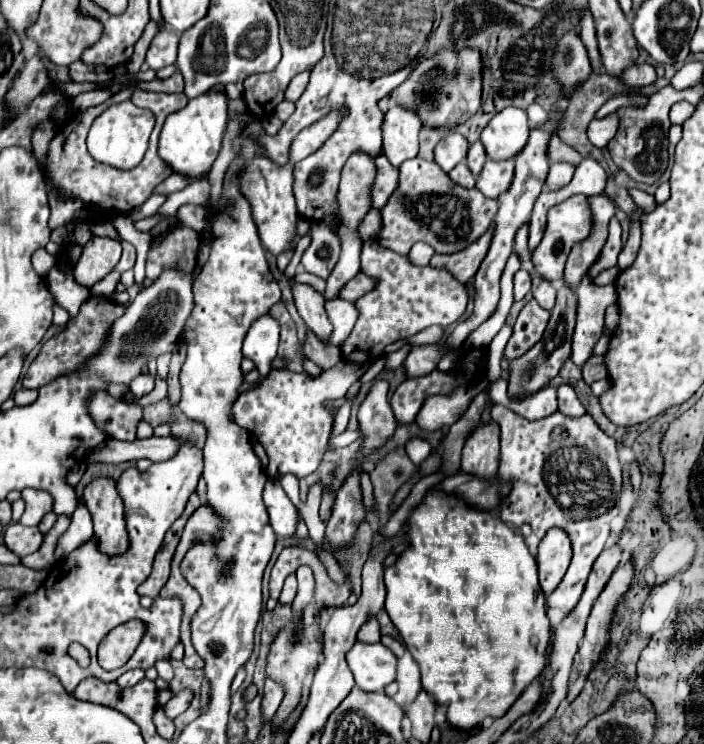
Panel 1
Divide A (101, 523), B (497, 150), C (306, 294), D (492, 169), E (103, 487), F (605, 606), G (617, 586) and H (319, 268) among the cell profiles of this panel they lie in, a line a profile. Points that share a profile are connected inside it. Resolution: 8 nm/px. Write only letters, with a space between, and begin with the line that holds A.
A E
B
C
D
F G
H

